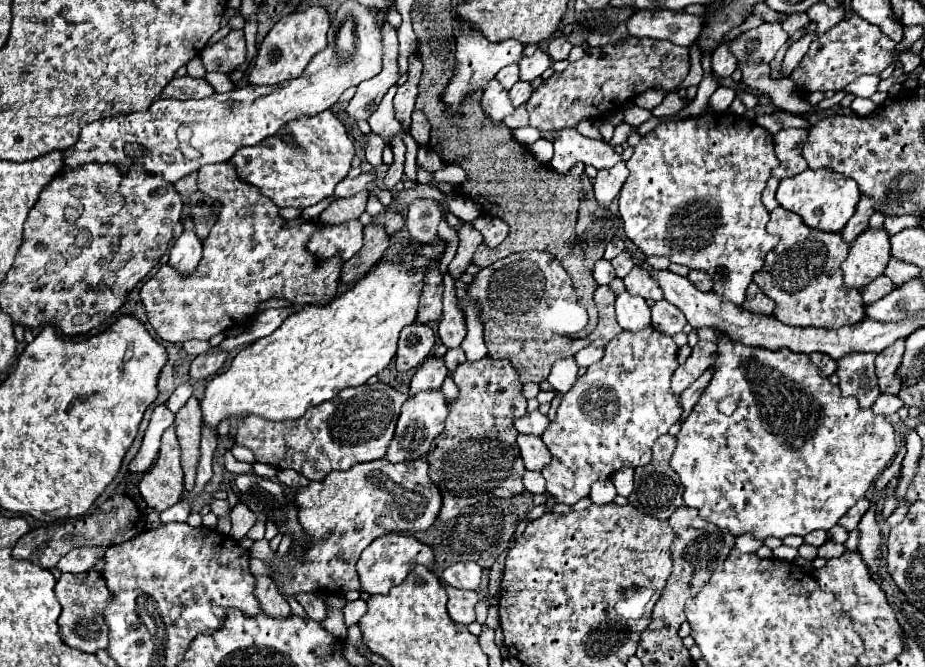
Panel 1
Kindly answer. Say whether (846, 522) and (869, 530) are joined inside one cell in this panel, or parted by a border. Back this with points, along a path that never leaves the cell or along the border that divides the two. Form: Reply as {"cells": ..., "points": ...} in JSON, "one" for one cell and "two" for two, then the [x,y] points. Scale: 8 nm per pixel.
{"cells":"two","points":[[857,528],[857,526],[860,524],[860,521],[862,520],[862,517],[866,514],[867,508],[870,508],[870,505],[873,502]]}

